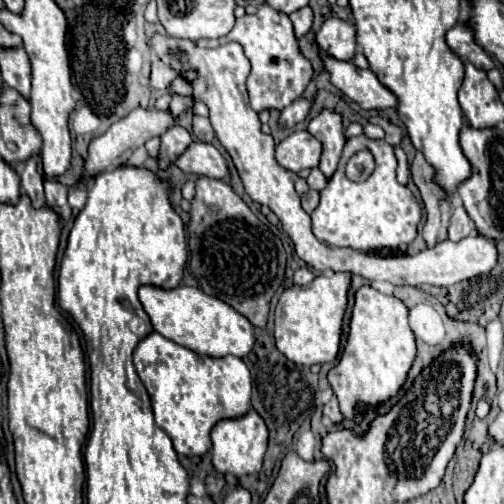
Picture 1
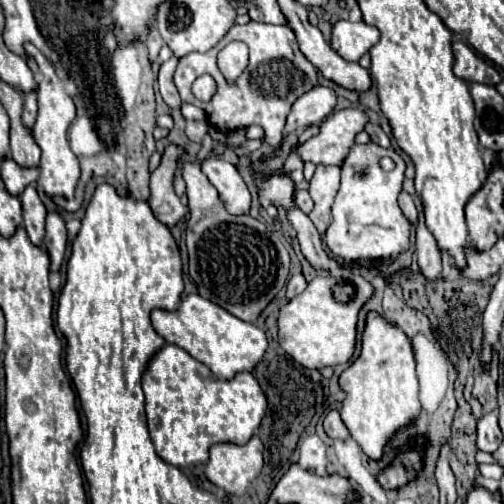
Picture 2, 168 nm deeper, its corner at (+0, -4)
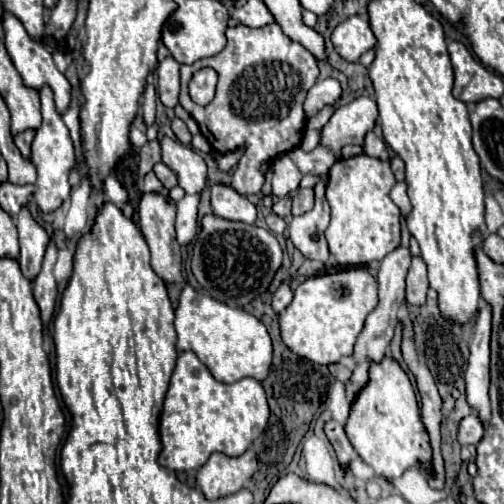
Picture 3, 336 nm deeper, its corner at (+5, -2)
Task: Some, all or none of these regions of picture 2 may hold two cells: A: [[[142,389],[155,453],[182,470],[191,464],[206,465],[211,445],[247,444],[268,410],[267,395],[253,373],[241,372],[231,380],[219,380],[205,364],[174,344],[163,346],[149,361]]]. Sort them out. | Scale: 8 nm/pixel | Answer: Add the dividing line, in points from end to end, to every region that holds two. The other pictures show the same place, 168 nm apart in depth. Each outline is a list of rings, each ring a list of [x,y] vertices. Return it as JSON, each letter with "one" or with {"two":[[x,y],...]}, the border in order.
{"A":"one"}

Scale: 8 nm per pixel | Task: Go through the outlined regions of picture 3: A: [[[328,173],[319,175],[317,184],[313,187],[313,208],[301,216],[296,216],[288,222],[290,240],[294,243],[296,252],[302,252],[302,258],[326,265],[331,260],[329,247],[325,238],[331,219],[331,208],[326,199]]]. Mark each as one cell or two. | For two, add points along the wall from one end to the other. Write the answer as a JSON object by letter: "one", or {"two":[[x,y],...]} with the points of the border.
{"A":"one"}

